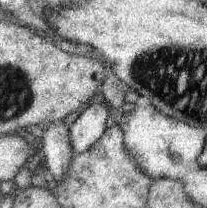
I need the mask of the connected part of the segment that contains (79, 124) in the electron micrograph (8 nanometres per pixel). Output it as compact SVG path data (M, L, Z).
M102 102L93 103L70 125L71 145L75 154L89 151L101 141L108 130L105 121L109 119L109 105Z

